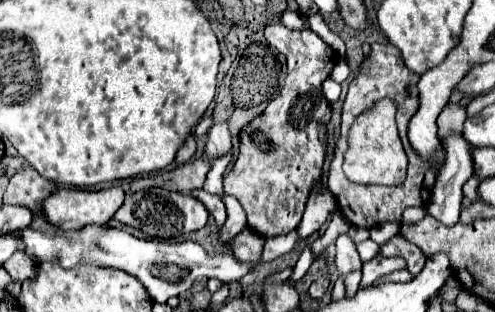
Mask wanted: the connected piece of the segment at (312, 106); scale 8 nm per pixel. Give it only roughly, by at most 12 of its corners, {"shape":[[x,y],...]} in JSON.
{"shape":[[310,28],[264,36],[280,94],[224,176],[260,236],[288,234],[322,178],[338,56]]}

